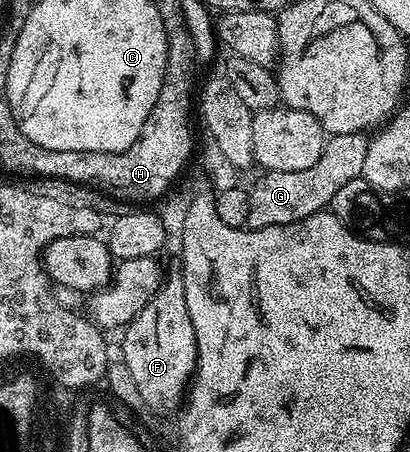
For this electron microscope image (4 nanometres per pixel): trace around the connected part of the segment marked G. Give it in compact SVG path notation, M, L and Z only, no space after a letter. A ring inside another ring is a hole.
M362 131L333 135L325 142L322 157L318 157L318 161L314 161L310 169L298 169L298 173L281 171L260 173L253 181L252 187L247 188L250 201L247 226L254 231L267 227L281 227L331 208L334 193L338 193L338 189L342 189L346 181L354 181L363 176L368 141L369 136Z

